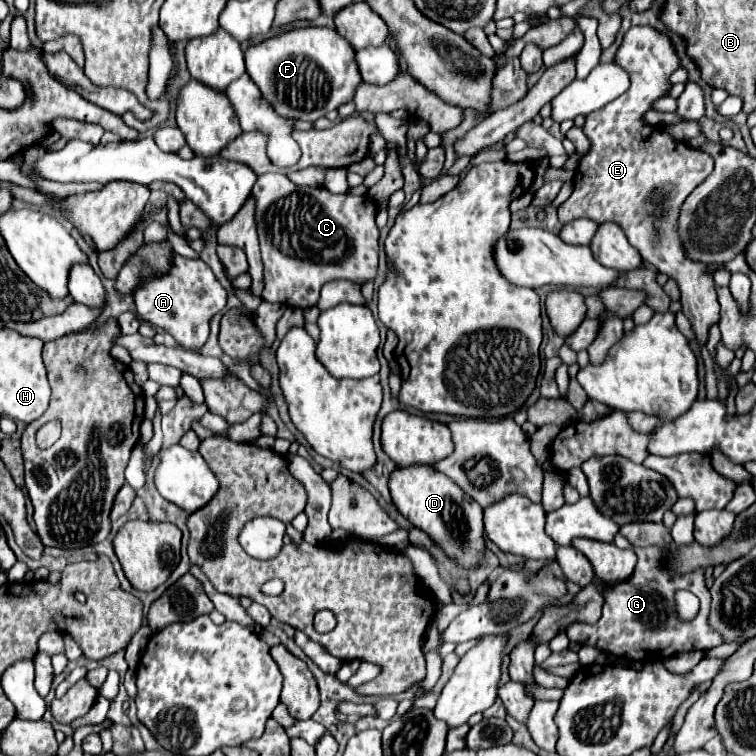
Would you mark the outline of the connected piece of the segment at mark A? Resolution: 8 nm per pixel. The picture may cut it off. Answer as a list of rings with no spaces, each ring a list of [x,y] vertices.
[[[176,255],[176,263],[168,271],[168,277],[158,279],[146,273],[146,283],[136,291],[134,301],[138,315],[144,321],[170,333],[180,347],[198,353],[208,339],[210,317],[220,309],[224,309],[226,305],[226,291],[216,281],[214,273],[204,261],[200,259],[190,261],[186,257]]]

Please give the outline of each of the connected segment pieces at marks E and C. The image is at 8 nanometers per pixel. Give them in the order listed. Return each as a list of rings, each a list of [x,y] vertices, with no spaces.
[[[632,27],[616,53],[616,63],[628,71],[632,85],[624,95],[586,117],[582,131],[592,141],[592,149],[576,169],[574,193],[558,207],[558,219],[562,225],[582,217],[598,225],[620,225],[644,261],[678,281],[682,311],[692,323],[698,345],[706,345],[710,327],[720,323],[720,305],[712,273],[706,273],[708,265],[692,263],[682,255],[676,221],[680,205],[712,173],[714,161],[642,121],[650,105],[670,91],[668,77],[680,67],[670,39],[652,27]]]
[[[264,173],[264,175],[260,175],[256,185],[250,191],[250,197],[254,197],[254,201],[256,201],[256,229],[258,229],[260,251],[262,251],[262,261],[264,261],[264,279],[266,279],[264,293],[262,293],[264,301],[280,303],[280,305],[288,305],[288,307],[308,309],[308,307],[316,307],[318,305],[320,289],[328,281],[344,279],[358,285],[364,285],[366,281],[372,281],[376,277],[376,271],[378,271],[378,227],[374,223],[374,219],[376,219],[376,205],[374,205],[374,201],[370,197],[366,197],[366,195],[354,197],[354,195],[346,195],[346,193],[332,195],[324,187],[298,187],[284,173]]]

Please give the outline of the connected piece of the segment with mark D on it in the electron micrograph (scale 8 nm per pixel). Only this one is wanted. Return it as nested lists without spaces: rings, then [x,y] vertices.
[[[428,465],[396,467],[390,475],[390,497],[398,511],[418,529],[426,531],[452,559],[464,567],[474,567],[484,551],[484,525],[480,521],[482,507],[468,499],[444,473]]]

